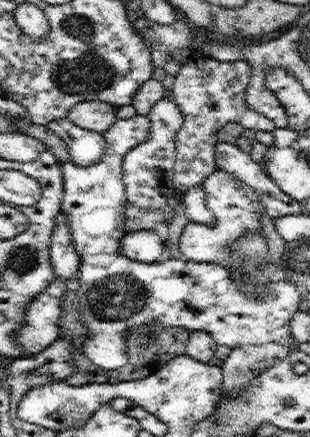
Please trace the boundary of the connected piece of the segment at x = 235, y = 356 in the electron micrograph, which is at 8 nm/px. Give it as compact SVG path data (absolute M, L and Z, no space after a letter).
M267 343L267 345L247 345L232 349L223 363L223 388L222 393L237 396L244 391L245 386L261 374L265 368L277 364L285 357L293 354L294 349L289 349L281 343Z

